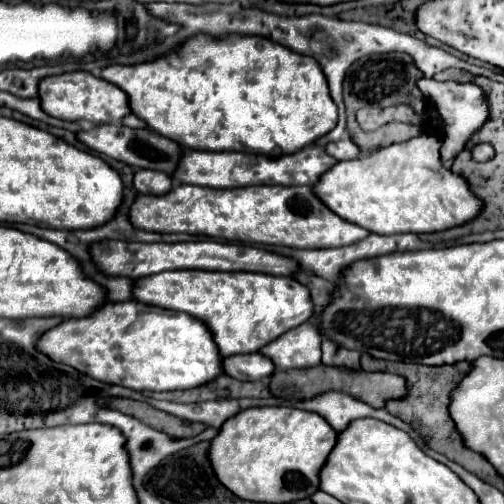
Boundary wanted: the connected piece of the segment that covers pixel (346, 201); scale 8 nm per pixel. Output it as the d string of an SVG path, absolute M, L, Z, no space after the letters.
M417 136L407 140L405 144L391 144L389 148L381 148L373 154L357 156L353 160L337 162L335 168L329 168L325 176L321 176L319 184L313 186L313 194L323 200L337 216L349 220L351 224L359 224L367 232L375 234L399 234L399 232L439 232L445 228L453 228L457 224L465 224L465 220L473 220L483 204L477 204L477 198L469 192L469 184L461 180L461 176L443 168L439 158L441 140L437 136Z

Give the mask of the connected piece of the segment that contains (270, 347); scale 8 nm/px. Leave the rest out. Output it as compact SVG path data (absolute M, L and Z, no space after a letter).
M305 322L289 332L283 332L283 336L265 344L259 352L271 358L277 368L311 368L311 366L321 364L321 336L311 322Z

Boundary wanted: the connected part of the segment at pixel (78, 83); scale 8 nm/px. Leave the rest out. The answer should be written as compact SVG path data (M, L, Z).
M75 70L75 72L43 78L39 82L39 98L41 98L41 108L49 116L69 120L69 122L89 120L93 124L107 124L113 120L121 120L131 112L127 94L121 88L113 86L111 82L103 78L95 78L91 72L85 72L85 70Z

